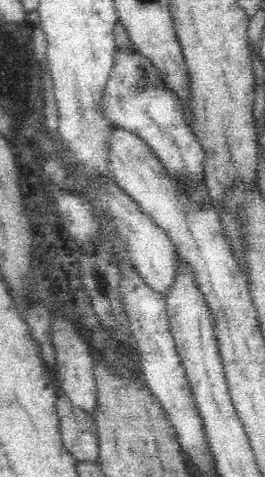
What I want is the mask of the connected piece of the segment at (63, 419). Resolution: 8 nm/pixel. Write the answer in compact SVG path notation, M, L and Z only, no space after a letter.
M61 394L53 401L53 414L57 418L57 430L63 447L79 459L96 459L96 422L79 408L71 407L69 400Z

